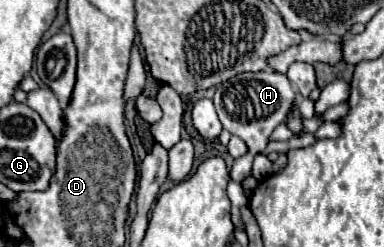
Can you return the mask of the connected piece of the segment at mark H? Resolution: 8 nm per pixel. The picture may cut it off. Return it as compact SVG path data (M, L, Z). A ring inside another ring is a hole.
M244 72L216 86L214 106L222 126L230 134L242 138L252 154L260 154L266 150L274 128L280 122L286 122L286 118L292 114L292 108L296 108L296 92L282 72Z

